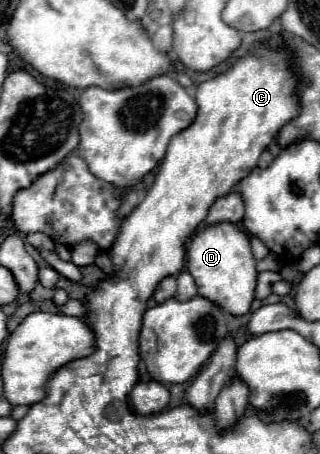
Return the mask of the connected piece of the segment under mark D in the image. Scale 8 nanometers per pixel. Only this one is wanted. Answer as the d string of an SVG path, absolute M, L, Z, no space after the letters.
M215 223L199 229L187 247L187 271L193 275L199 295L215 301L231 315L245 315L255 297L255 257L249 237L233 223Z

